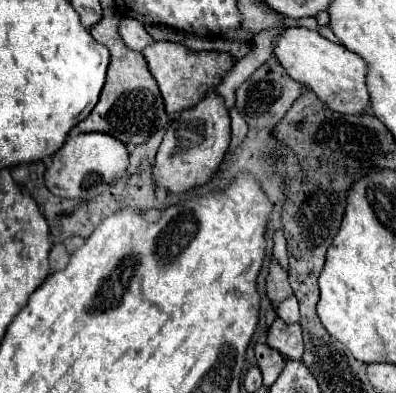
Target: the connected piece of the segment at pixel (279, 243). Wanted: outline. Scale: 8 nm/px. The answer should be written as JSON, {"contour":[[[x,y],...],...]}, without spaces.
{"contour":[[[280,229],[274,233],[274,251],[272,251],[272,255],[276,257],[276,261],[280,259],[280,263],[282,263],[284,269],[288,269],[288,259],[286,259],[286,239],[284,239],[284,235],[282,235]]]}

